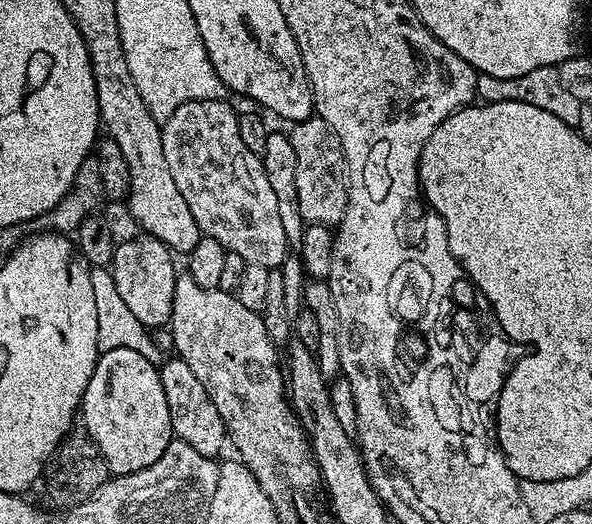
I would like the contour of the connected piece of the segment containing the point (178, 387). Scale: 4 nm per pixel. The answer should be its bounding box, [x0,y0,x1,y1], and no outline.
[159,356,226,458]

